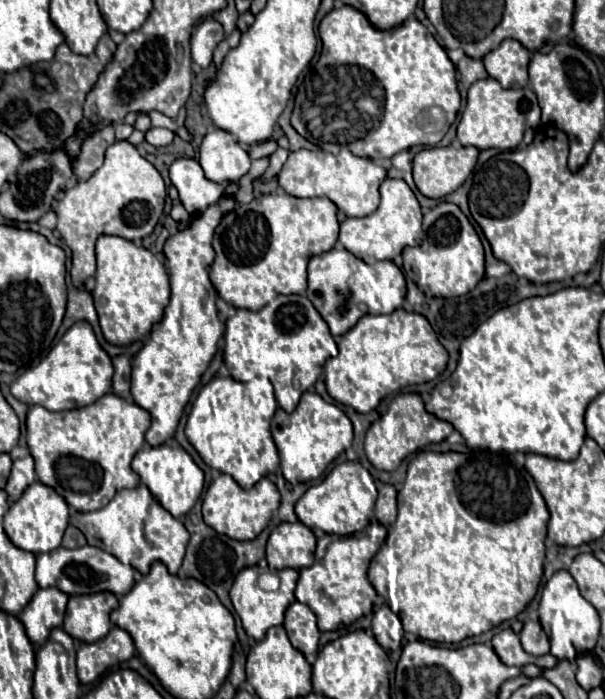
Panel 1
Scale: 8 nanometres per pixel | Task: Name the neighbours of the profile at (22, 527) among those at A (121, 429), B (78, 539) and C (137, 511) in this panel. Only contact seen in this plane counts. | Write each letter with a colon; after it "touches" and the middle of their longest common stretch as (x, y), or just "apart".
A: touches (55, 491)
B: touches (63, 534)
C: touches (70, 515)

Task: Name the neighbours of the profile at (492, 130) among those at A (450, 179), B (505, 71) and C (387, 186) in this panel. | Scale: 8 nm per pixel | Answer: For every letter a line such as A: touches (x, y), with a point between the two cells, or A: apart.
A: touches (469, 145)
B: touches (506, 87)
C: apart

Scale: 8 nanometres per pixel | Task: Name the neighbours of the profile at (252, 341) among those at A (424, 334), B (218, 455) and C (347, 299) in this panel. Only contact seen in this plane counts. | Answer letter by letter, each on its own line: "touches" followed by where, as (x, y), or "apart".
A: touches (330, 357)
B: touches (252, 379)
C: touches (321, 316)

